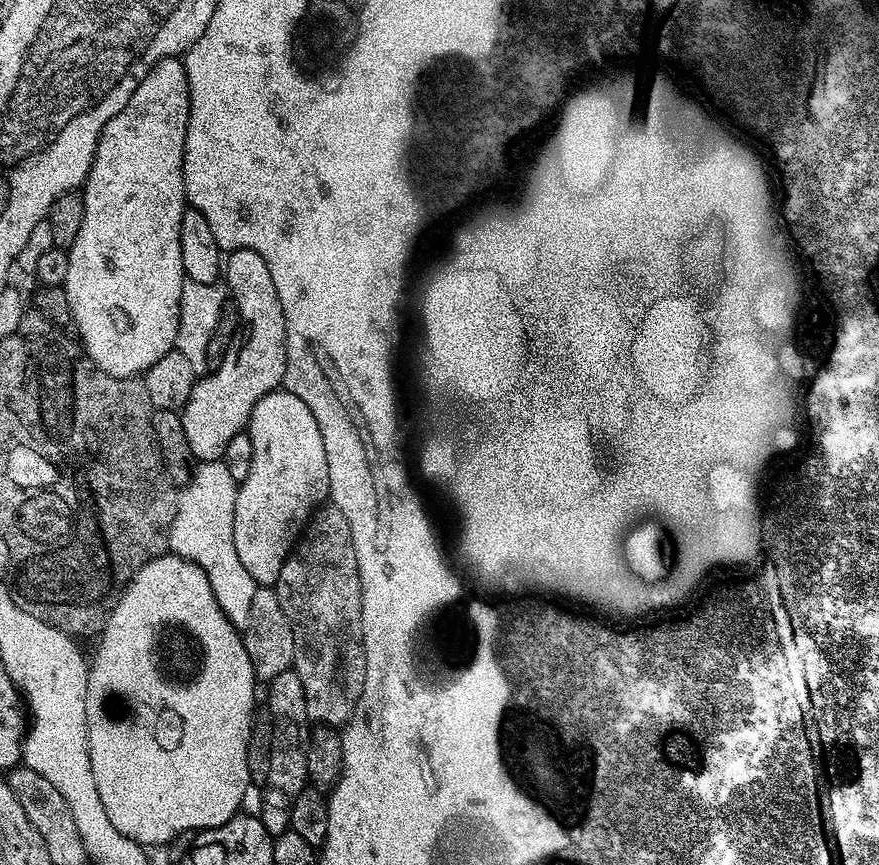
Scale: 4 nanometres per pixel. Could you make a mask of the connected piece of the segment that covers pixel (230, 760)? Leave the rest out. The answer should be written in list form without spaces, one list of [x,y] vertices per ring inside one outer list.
[[[165,554],[146,562],[124,585],[123,592],[112,606],[112,613],[109,614],[104,628],[102,624],[102,631],[98,636],[100,645],[96,648],[96,657],[93,660],[91,657],[90,667],[87,669],[88,685],[84,688],[82,700],[88,723],[88,749],[94,786],[98,786],[98,798],[102,798],[102,806],[110,817],[110,822],[114,822],[114,827],[122,834],[126,834],[126,838],[142,846],[149,846],[148,844],[168,846],[178,836],[196,834],[205,828],[222,826],[230,817],[241,811],[240,803],[243,802],[248,788],[250,789],[248,743],[252,717],[258,707],[256,671],[250,662],[250,654],[244,645],[243,635],[238,631],[237,625],[228,620],[222,606],[219,605],[219,595],[217,589],[210,586],[210,576],[197,564],[183,560],[181,556]]]

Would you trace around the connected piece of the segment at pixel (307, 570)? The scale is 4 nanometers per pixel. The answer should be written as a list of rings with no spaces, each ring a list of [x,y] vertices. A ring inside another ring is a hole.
[[[324,506],[309,519],[274,587],[294,634],[294,671],[306,690],[309,721],[320,726],[347,724],[364,689],[366,654],[358,562],[352,528],[342,510]]]

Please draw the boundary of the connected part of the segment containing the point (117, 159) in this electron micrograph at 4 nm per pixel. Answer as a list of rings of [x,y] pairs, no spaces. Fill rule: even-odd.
[[[171,56],[165,60],[159,60],[152,67],[150,74],[142,78],[138,90],[126,102],[126,106],[102,130],[96,147],[96,157],[88,171],[82,185],[84,197],[84,213],[82,214],[82,230],[78,230],[78,238],[74,238],[74,246],[67,249],[70,258],[70,270],[66,270],[66,282],[62,285],[72,311],[70,320],[76,323],[75,335],[79,343],[84,345],[84,351],[106,374],[111,376],[139,377],[148,371],[158,358],[173,351],[176,347],[176,335],[178,334],[178,318],[180,317],[180,299],[182,298],[182,286],[185,282],[184,267],[182,266],[182,242],[180,231],[182,230],[182,218],[186,211],[186,193],[184,191],[184,147],[186,146],[186,126],[190,118],[190,90],[188,89],[188,75],[184,69],[183,59]]]

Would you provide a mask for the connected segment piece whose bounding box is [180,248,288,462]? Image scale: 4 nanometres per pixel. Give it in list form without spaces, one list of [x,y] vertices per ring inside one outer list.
[[[233,248],[227,253],[226,263],[222,268],[222,276],[230,289],[231,299],[240,313],[238,335],[228,348],[226,358],[217,368],[197,379],[190,390],[190,398],[185,402],[180,417],[182,430],[186,430],[186,442],[190,442],[190,450],[197,461],[221,459],[226,450],[226,442],[234,438],[234,434],[245,431],[248,419],[258,401],[266,394],[277,391],[284,383],[286,374],[286,318],[282,314],[282,302],[278,302],[278,290],[274,290],[274,278],[270,278],[270,266],[262,262],[262,254],[254,254],[249,248]]]

